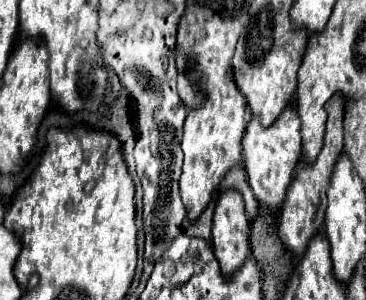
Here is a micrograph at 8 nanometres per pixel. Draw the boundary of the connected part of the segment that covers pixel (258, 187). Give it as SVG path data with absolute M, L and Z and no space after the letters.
M287 105L283 113L271 123L263 127L259 117L253 115L247 123L247 131L243 135L243 167L247 171L249 185L257 197L257 201L269 209L277 209L283 199L287 185L293 179L295 167L301 159L301 123L293 105Z

